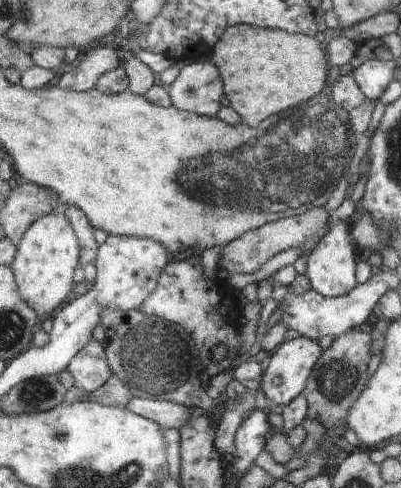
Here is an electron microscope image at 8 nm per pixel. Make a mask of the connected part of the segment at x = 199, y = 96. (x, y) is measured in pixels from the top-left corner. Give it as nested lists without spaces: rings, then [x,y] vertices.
[[[195,61],[187,65],[167,89],[177,110],[216,118],[222,106],[224,86],[217,67],[211,62]]]

